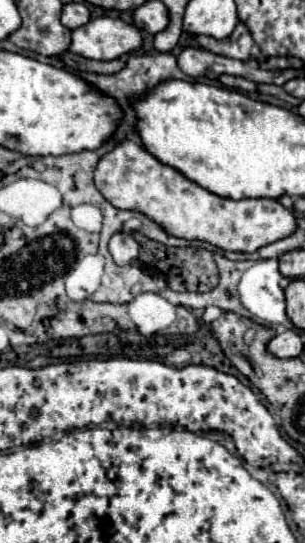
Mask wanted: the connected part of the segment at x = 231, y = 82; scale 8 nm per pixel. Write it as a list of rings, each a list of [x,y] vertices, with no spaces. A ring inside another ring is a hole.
[[[222,74],[220,76],[220,82],[228,88],[234,88],[234,90],[242,90],[242,92],[256,92],[256,84],[252,80],[246,80],[246,78],[238,78],[238,76],[228,76],[228,74]]]

